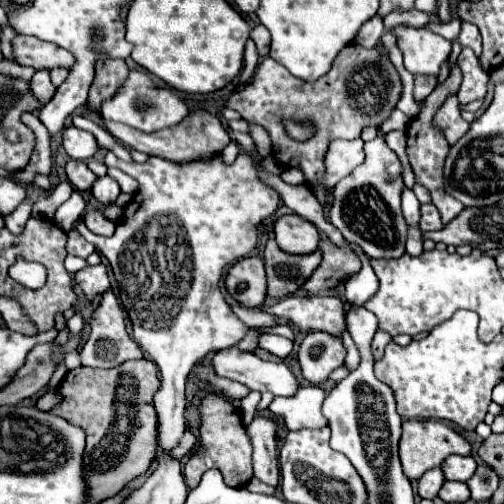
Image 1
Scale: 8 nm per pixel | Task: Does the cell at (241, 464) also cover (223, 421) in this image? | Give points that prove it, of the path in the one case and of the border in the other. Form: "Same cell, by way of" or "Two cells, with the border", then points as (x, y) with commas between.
Same cell, by way of (229, 446)

